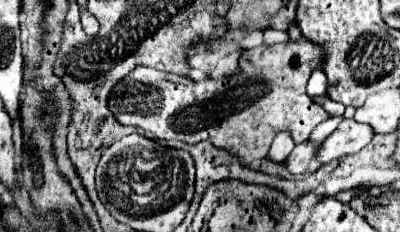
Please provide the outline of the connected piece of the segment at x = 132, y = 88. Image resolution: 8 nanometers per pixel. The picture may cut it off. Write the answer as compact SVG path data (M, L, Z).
M302 36L298 40L288 40L282 44L244 50L240 56L242 76L226 78L220 82L214 78L194 82L192 78L186 78L186 76L138 66L130 76L126 76L126 80L122 80L122 84L114 86L114 92L110 96L110 110L114 112L120 124L138 126L146 132L152 132L154 138L182 140L186 144L198 144L200 140L210 140L214 142L214 146L230 150L240 158L242 164L250 166L268 154L270 144L278 132L288 130L294 142L300 144L312 134L312 130L320 122L330 118L328 112L306 94L306 82L310 74L314 70L324 70L322 56L324 56L324 46L312 40L304 40Z

